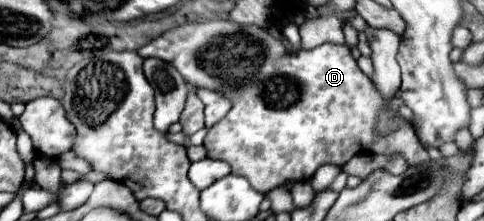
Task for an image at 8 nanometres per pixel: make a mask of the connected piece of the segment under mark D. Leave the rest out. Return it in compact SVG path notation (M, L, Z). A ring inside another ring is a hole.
M224 19L218 23L224 23L224 27L218 25L218 33L212 37L212 43L206 43L206 51L204 23L188 23L166 31L140 47L138 53L144 59L158 57L170 63L190 85L210 87L232 101L228 115L206 133L204 149L210 159L226 161L232 173L244 175L256 191L266 193L284 183L308 181L320 165L332 163L342 167L358 153L400 155L408 165L428 163L428 153L410 123L392 135L374 135L380 109L388 105L398 111L402 99L384 101L372 81L360 73L346 45L324 43L310 51L288 55L282 41L272 37L266 27L236 25ZM222 53L260 53L262 61L250 79L242 85L232 85L232 69L224 65L222 75Z

